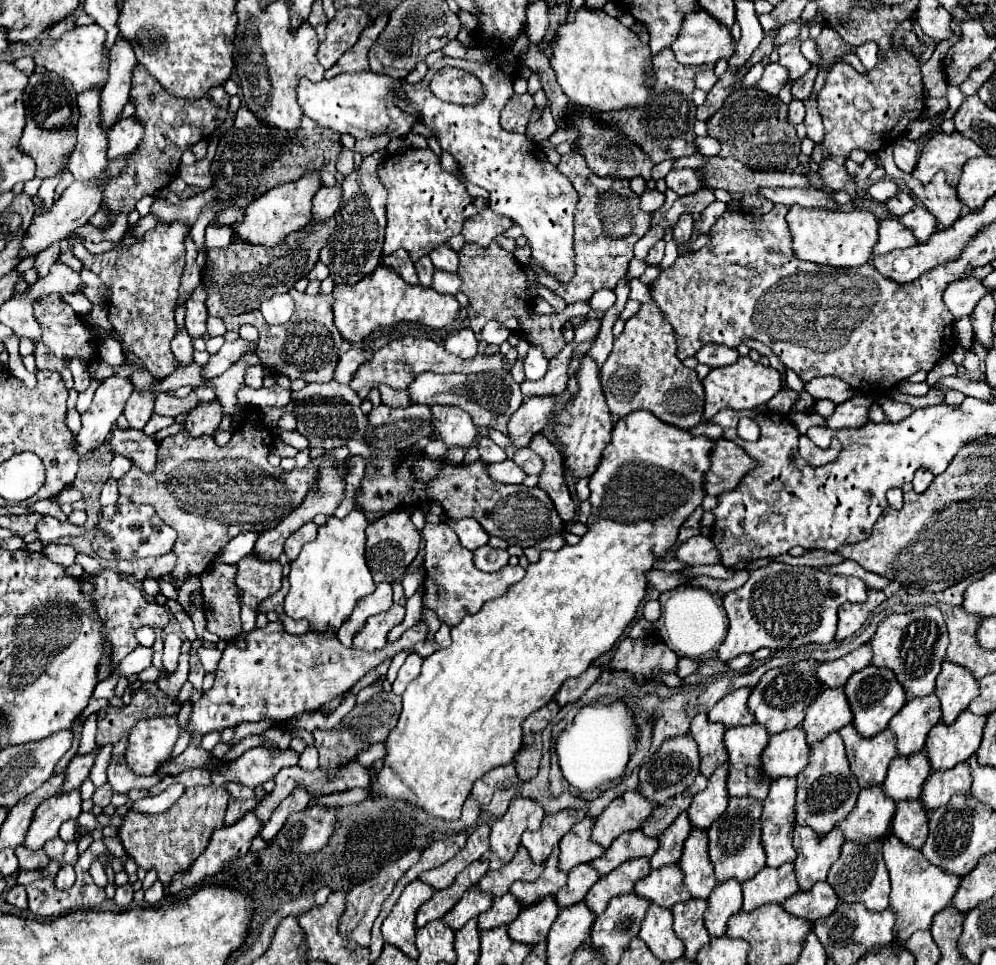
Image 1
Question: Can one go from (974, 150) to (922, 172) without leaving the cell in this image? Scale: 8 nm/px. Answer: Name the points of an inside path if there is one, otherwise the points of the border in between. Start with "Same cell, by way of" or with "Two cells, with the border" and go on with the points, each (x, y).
Same cell, by way of (954, 150), (923, 167)

